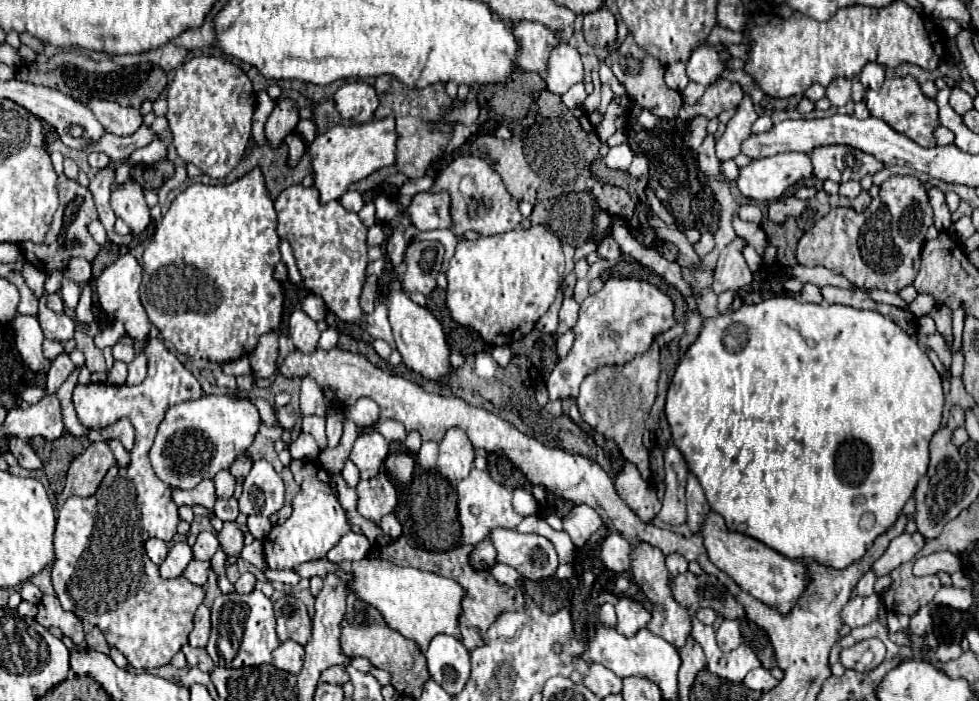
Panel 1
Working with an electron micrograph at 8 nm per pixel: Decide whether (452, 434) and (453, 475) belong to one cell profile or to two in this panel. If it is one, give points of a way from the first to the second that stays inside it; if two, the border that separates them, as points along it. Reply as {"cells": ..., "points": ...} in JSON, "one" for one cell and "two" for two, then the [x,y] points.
{"cells":"one","points":[[455,455]]}

